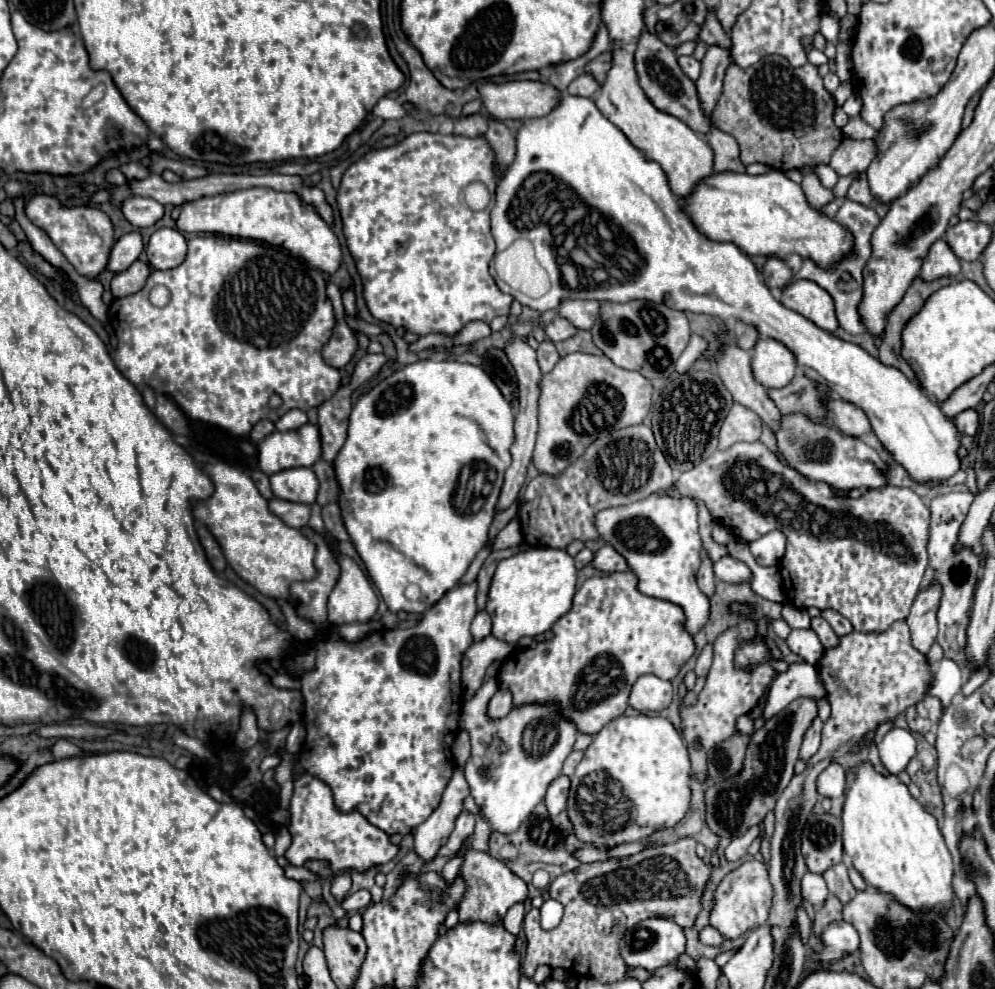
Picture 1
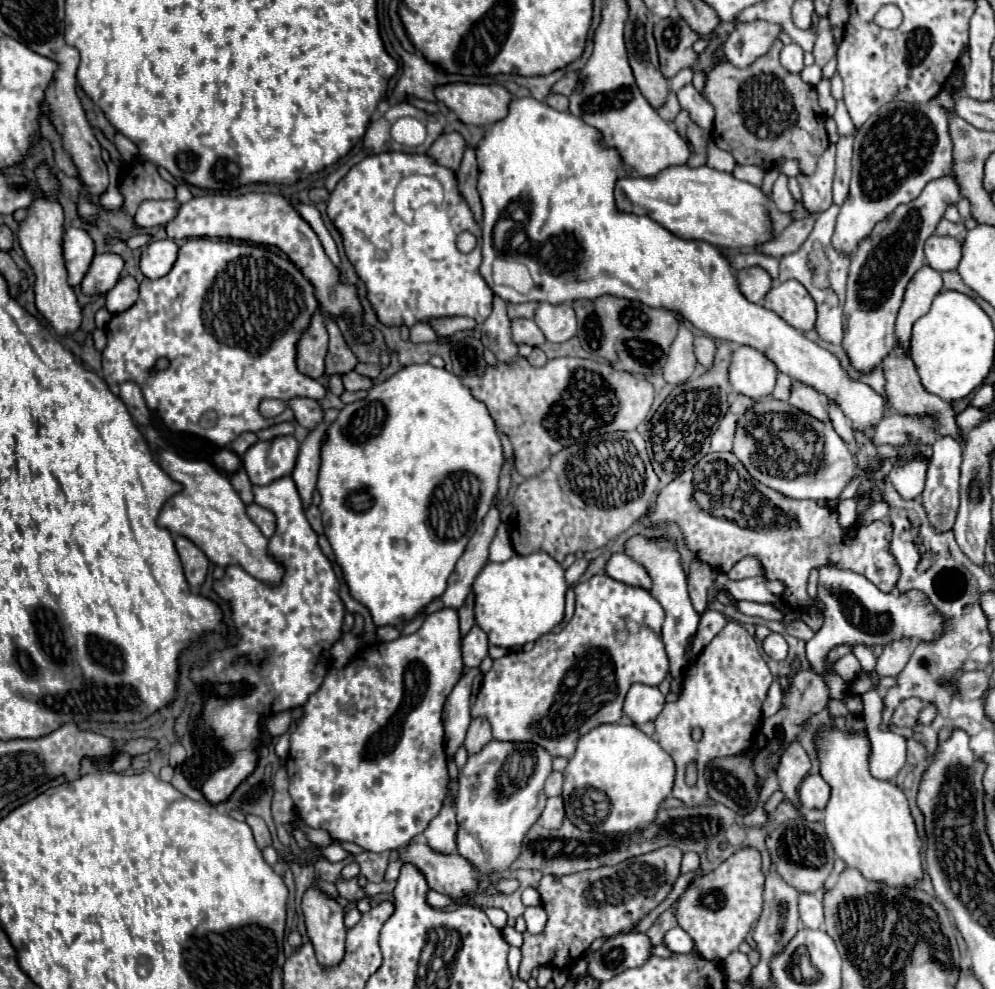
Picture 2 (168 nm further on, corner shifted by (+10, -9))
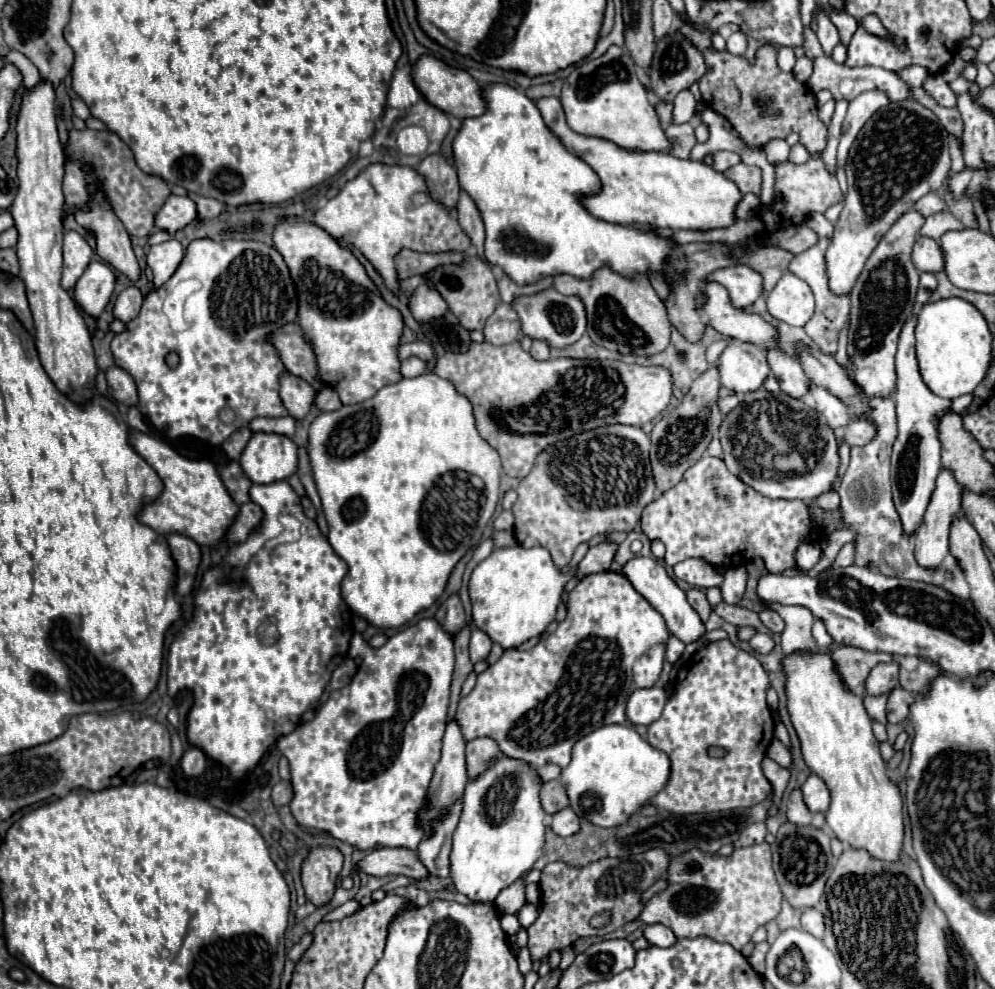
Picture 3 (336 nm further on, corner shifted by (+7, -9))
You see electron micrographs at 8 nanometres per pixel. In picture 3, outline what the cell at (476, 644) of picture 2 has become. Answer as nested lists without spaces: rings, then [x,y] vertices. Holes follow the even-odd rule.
[[[473,629],[471,633],[471,643],[469,643],[469,653],[471,653],[471,661],[477,663],[477,661],[483,661],[489,651],[491,651],[491,639],[487,633],[483,633],[481,629]]]

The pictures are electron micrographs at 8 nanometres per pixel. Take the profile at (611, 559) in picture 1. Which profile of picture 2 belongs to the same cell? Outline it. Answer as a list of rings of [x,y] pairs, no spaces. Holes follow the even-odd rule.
[[[614,553],[608,559],[606,575],[610,575],[612,579],[616,579],[620,583],[626,583],[626,585],[650,589],[648,573],[644,573],[644,569],[640,569],[640,565],[636,565],[626,553]]]

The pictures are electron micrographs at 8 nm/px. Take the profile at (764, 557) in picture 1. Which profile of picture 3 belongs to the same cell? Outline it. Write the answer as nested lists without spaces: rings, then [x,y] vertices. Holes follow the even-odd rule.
[[[735,567],[729,569],[725,573],[725,579],[721,583],[721,595],[723,595],[723,603],[727,605],[737,605],[739,599],[745,593],[745,583],[747,583],[747,571],[743,567]]]

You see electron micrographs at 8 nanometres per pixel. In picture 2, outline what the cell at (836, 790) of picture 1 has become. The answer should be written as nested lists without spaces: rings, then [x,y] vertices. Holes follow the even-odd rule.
[[[820,773],[808,775],[798,789],[798,797],[806,809],[824,809],[830,799],[830,785]]]

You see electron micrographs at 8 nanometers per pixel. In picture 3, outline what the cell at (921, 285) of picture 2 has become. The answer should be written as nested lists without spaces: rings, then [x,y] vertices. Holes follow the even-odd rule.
[[[921,273],[921,283],[917,291],[915,301],[915,315],[903,325],[901,337],[899,337],[899,351],[897,351],[897,391],[895,391],[895,403],[897,403],[897,441],[893,445],[891,455],[891,487],[893,487],[893,503],[901,517],[903,533],[915,535],[919,529],[919,523],[927,511],[931,493],[935,491],[935,479],[941,473],[941,441],[939,441],[939,419],[951,411],[951,401],[941,399],[923,383],[917,367],[915,357],[915,321],[917,311],[925,305],[925,301],[931,297],[931,293],[937,287],[937,279],[933,273]]]

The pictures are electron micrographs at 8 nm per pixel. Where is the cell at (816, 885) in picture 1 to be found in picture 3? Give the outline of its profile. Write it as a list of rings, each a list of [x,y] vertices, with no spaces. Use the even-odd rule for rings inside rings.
[[[805,909],[801,913],[801,927],[815,935],[817,939],[823,939],[823,931],[825,931],[825,923],[823,923],[823,915],[817,909]]]

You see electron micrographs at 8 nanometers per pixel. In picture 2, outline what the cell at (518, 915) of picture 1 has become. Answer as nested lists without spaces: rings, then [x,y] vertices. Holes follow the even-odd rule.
[[[498,879],[498,883],[494,885],[494,889],[500,891],[500,893],[504,893],[504,895],[512,895],[518,887],[520,887],[518,879]]]

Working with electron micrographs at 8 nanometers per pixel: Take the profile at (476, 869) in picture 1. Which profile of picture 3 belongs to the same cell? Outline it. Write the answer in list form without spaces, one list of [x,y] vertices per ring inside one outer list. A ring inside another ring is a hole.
[[[377,847],[371,853],[367,853],[357,867],[375,877],[385,875],[407,875],[413,879],[427,879],[429,873],[423,869],[423,863],[415,853],[407,853],[407,849],[391,849],[391,847]]]

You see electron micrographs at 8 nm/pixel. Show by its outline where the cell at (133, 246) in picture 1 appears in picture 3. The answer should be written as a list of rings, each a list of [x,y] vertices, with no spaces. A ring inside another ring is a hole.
[[[91,261],[73,289],[73,301],[81,311],[97,319],[107,307],[115,289],[115,275],[103,261]]]

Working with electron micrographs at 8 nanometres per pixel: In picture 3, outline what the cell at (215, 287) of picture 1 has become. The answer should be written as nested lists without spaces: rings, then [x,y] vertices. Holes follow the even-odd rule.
[[[195,239],[189,243],[173,277],[145,297],[139,317],[127,323],[129,331],[115,335],[111,351],[115,355],[115,365],[125,369],[137,383],[139,411],[163,435],[169,439],[191,435],[211,445],[221,445],[235,429],[247,427],[255,417],[287,415],[287,409],[283,409],[279,401],[279,373],[285,369],[279,357],[275,357],[275,349],[271,349],[263,337],[295,319],[295,287],[275,247],[249,239]],[[169,351],[175,351],[181,359],[177,369],[169,369],[163,361]],[[225,407],[233,411],[233,423],[223,423],[219,419],[219,411]]]

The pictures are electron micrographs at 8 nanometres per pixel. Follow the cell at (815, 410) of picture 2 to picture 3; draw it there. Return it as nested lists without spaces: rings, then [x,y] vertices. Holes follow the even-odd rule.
[[[771,347],[767,349],[767,363],[771,373],[777,377],[783,393],[797,399],[809,391],[809,381],[797,359],[793,359],[791,355],[787,355],[777,347],[775,349]]]

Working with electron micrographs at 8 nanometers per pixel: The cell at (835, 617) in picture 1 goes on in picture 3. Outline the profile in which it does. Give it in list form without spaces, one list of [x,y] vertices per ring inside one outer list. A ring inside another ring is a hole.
[[[837,647],[831,653],[839,675],[843,677],[843,681],[847,683],[847,687],[851,691],[859,689],[859,685],[863,687],[869,671],[877,665],[877,663],[891,663],[895,661],[895,655],[891,653],[869,653],[857,647]]]

